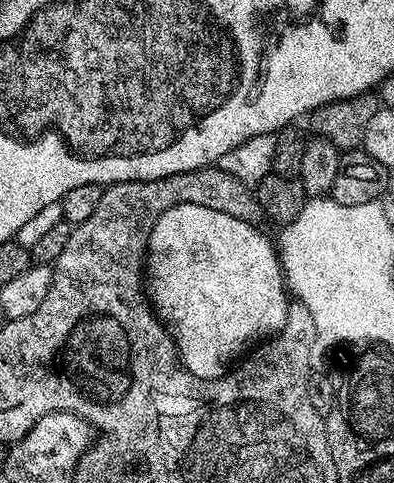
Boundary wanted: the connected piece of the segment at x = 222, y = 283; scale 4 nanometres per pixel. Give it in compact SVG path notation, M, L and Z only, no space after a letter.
M175 204L171 208L167 208L167 212L163 212L159 216L159 220L155 220L153 225L143 267L143 286L147 291L149 304L153 307L154 314L160 318L162 326L169 331L173 342L177 346L177 355L181 357L181 363L196 378L202 378L205 382L210 382L230 373L231 367L238 361L236 358L245 349L248 351L250 348L256 347L258 344L264 343L266 340L280 334L285 326L291 300L287 295L287 283L283 275L279 254L275 249L274 243L272 246L268 238L260 234L257 229L258 227L252 222L244 222L235 216L227 216L227 212L215 212L215 208L203 208L199 204Z

